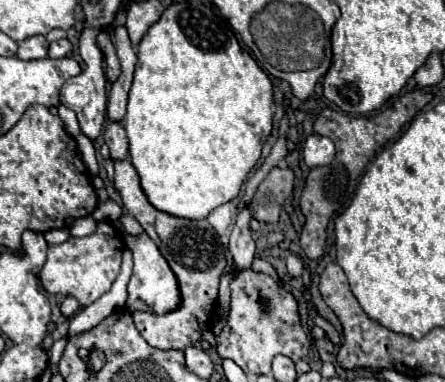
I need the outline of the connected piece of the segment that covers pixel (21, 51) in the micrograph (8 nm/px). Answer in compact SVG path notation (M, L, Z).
M30 36L24 42L20 42L16 56L20 60L38 60L48 56L48 42L44 36Z

